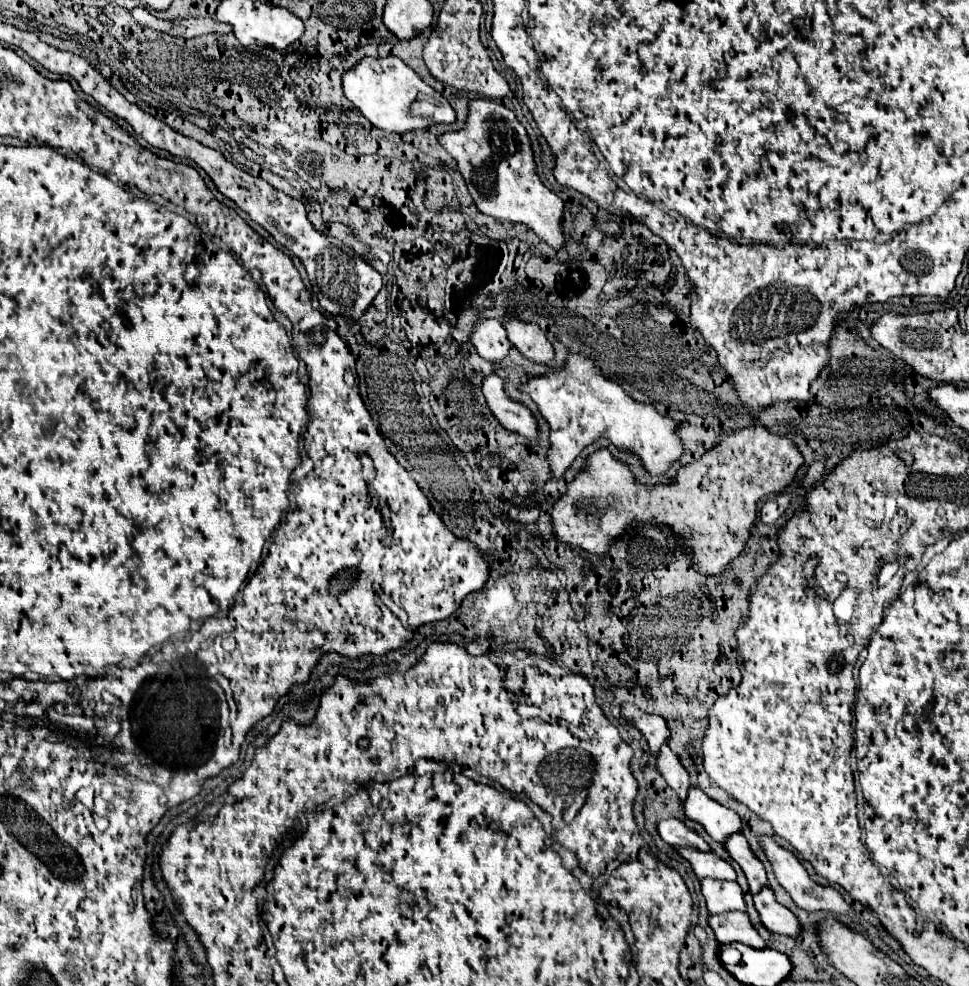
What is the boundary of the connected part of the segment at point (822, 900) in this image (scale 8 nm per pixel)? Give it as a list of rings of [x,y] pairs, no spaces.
[[[761,836],[761,838],[759,838],[759,846],[761,846],[761,850],[765,852],[767,860],[771,862],[773,872],[775,872],[779,884],[791,894],[793,902],[795,902],[799,908],[809,910],[809,912],[825,910],[825,912],[831,912],[831,914],[835,914],[835,916],[855,916],[855,910],[841,898],[841,894],[839,894],[835,888],[819,886],[819,884],[815,884],[815,882],[809,878],[809,874],[805,872],[803,864],[797,860],[795,854],[791,854],[791,852],[785,850],[785,848],[781,848],[781,846],[779,846],[773,838],[769,838],[769,836]]]

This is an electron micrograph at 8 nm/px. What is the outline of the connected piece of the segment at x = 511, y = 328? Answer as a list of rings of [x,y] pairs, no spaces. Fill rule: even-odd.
[[[507,316],[507,320],[503,322],[503,326],[507,330],[507,336],[509,336],[511,344],[523,356],[527,356],[529,360],[541,362],[541,364],[553,360],[553,346],[547,340],[545,332],[537,324],[523,322],[521,318]]]

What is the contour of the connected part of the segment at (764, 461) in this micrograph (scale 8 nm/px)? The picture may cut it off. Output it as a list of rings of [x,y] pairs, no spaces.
[[[759,422],[735,434],[721,434],[719,446],[705,452],[699,462],[681,468],[675,484],[655,488],[637,484],[631,470],[603,448],[587,458],[587,470],[553,504],[553,538],[603,556],[617,538],[639,522],[655,522],[671,528],[679,538],[677,546],[689,554],[697,572],[715,576],[741,554],[751,538],[757,500],[771,492],[783,492],[801,466],[803,456],[797,446],[785,436],[769,434]]]

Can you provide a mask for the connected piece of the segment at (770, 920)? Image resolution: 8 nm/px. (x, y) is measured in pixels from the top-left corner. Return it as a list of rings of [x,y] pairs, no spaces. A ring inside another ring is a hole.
[[[769,886],[761,888],[761,892],[753,896],[753,902],[755,902],[755,910],[759,912],[761,924],[769,932],[785,934],[785,936],[797,936],[801,932],[797,916],[775,900],[773,890]]]

